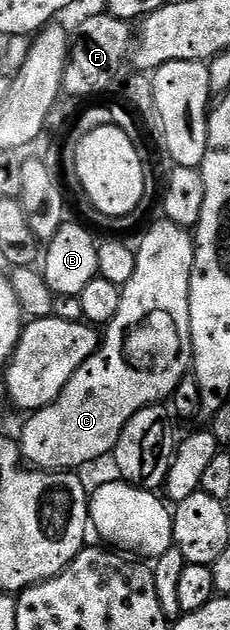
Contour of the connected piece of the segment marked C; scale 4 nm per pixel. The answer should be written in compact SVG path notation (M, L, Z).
M159 219L143 235L142 242L136 245L136 271L132 275L132 279L128 279L128 283L121 286L122 302L120 303L120 311L116 311L116 319L112 319L112 323L105 326L104 338L101 340L98 349L78 368L76 375L72 375L72 379L68 379L64 391L60 391L60 395L52 404L45 405L42 409L31 412L27 416L30 418L27 419L26 426L22 429L20 448L23 458L31 466L43 471L78 471L81 470L81 465L90 467L101 456L113 454L114 448L118 445L120 435L124 431L126 424L132 419L132 415L136 415L141 409L147 409L150 405L157 405L165 402L167 399L173 398L176 387L180 387L182 380L191 372L194 360L192 339L190 338L190 276L194 270L194 238L195 234L191 230L180 227L176 223L165 219Z

